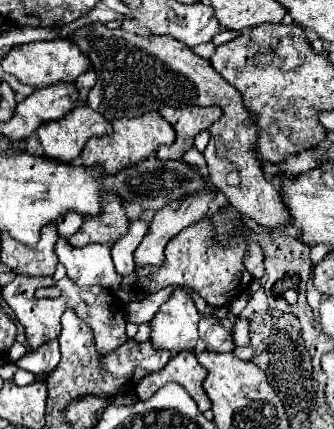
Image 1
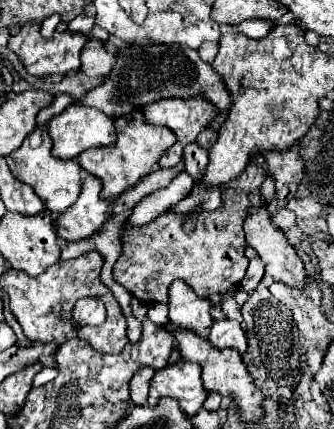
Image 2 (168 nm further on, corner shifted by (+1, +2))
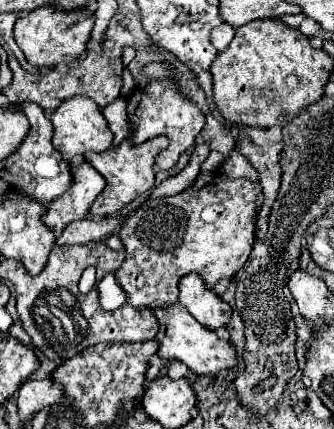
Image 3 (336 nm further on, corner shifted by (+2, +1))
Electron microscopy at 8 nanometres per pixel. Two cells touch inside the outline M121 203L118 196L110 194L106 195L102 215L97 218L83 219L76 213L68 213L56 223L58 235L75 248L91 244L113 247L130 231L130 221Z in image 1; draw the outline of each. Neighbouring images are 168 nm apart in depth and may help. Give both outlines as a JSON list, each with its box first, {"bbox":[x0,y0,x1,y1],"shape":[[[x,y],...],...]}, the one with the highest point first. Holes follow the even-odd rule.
[{"bbox":[68,195,130,248],"shape":[[[106,195],[102,203],[102,215],[84,219],[79,232],[68,239],[69,244],[75,248],[83,248],[91,244],[113,247],[130,231],[130,221],[121,203],[118,196]]]},{"bbox":[56,213,83,239],"shape":[[[68,213],[56,223],[58,235],[62,239],[71,239],[71,236],[79,232],[79,228],[82,228],[83,222],[83,217],[76,215],[76,213]]]}]

